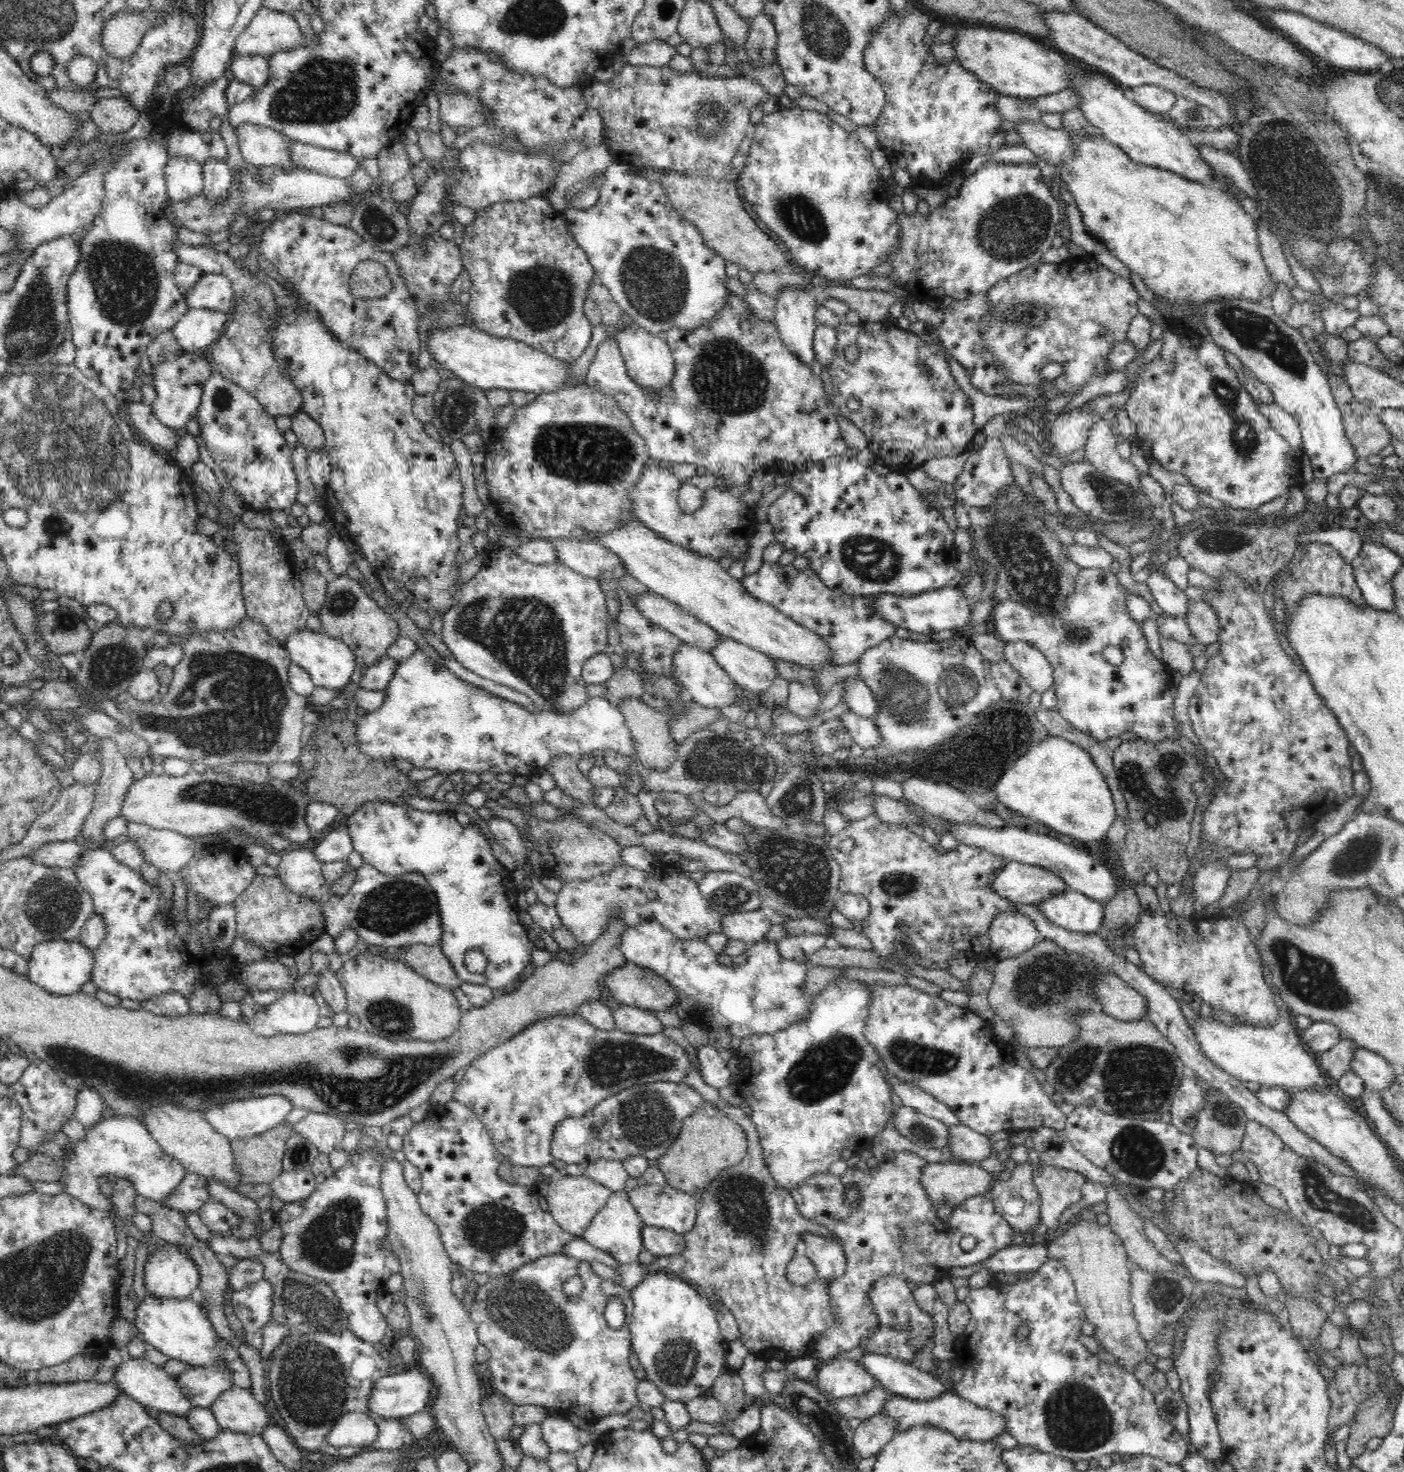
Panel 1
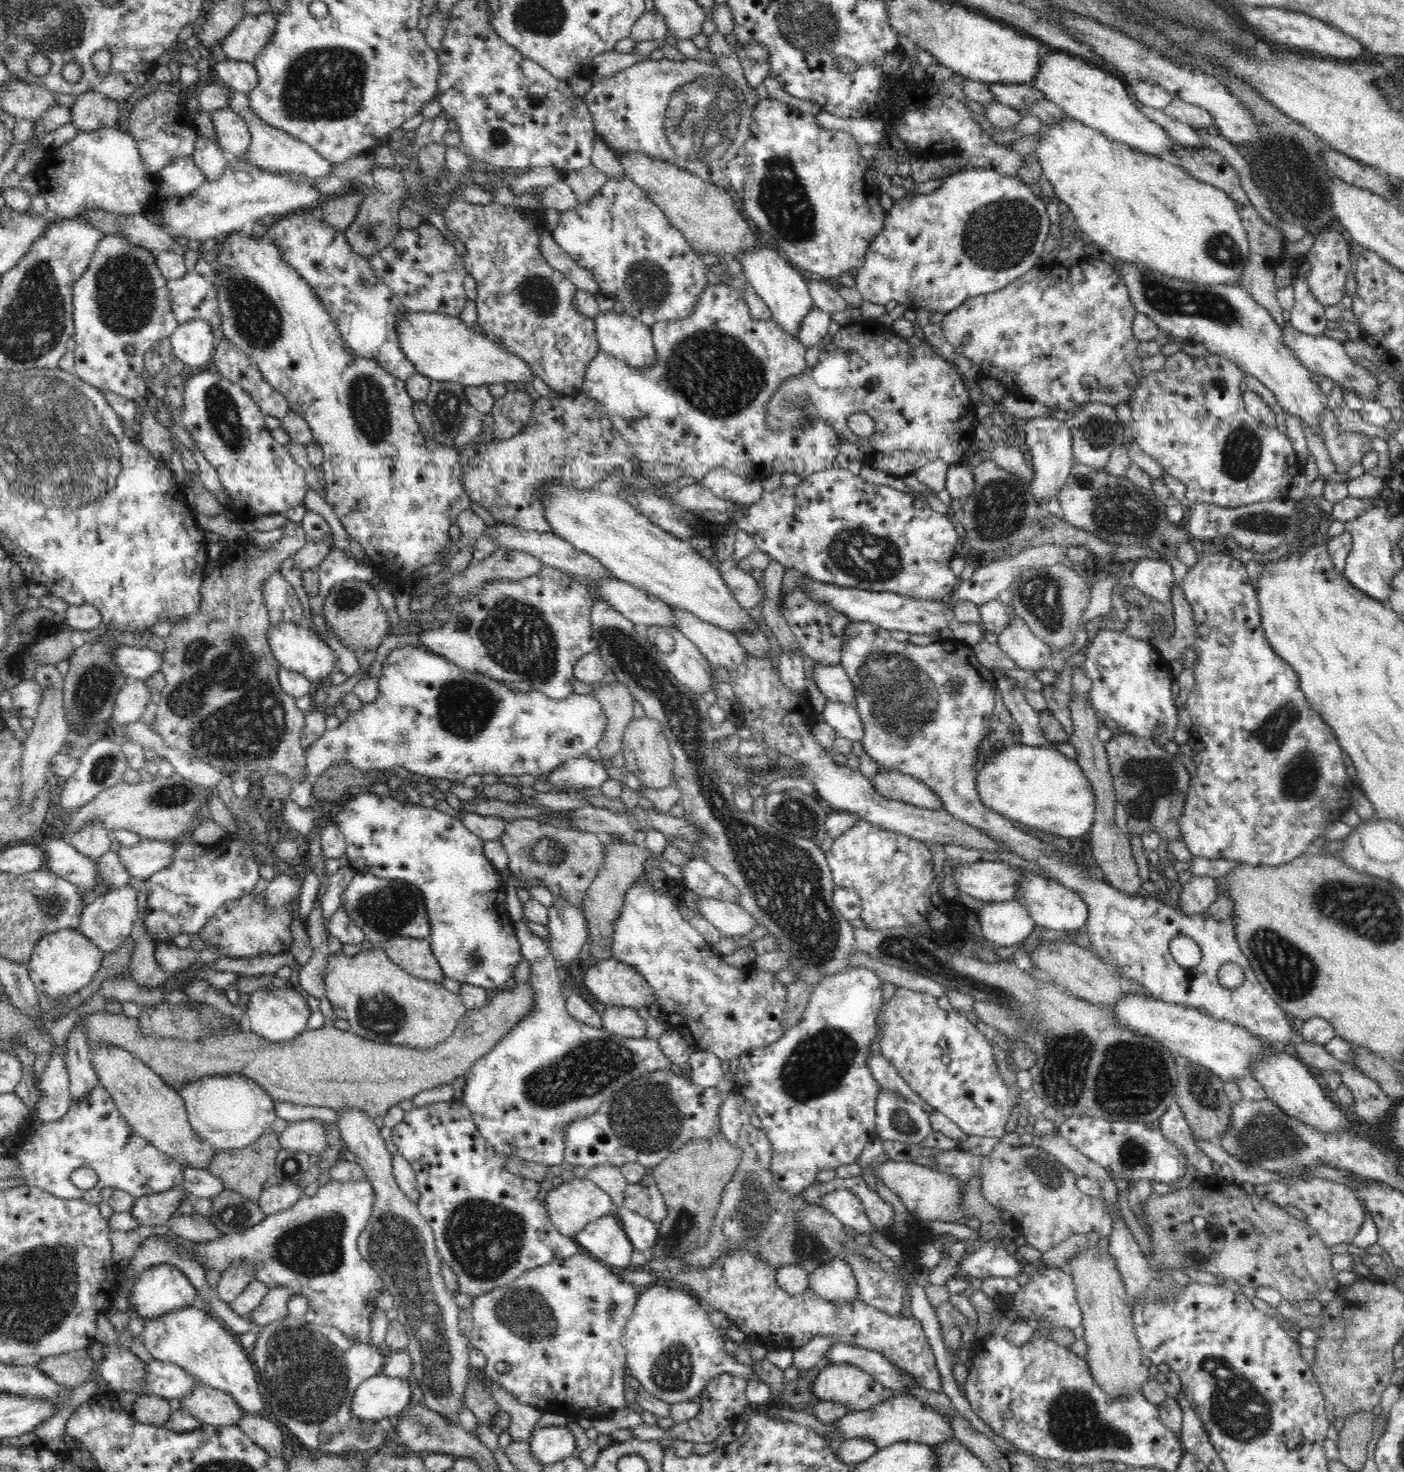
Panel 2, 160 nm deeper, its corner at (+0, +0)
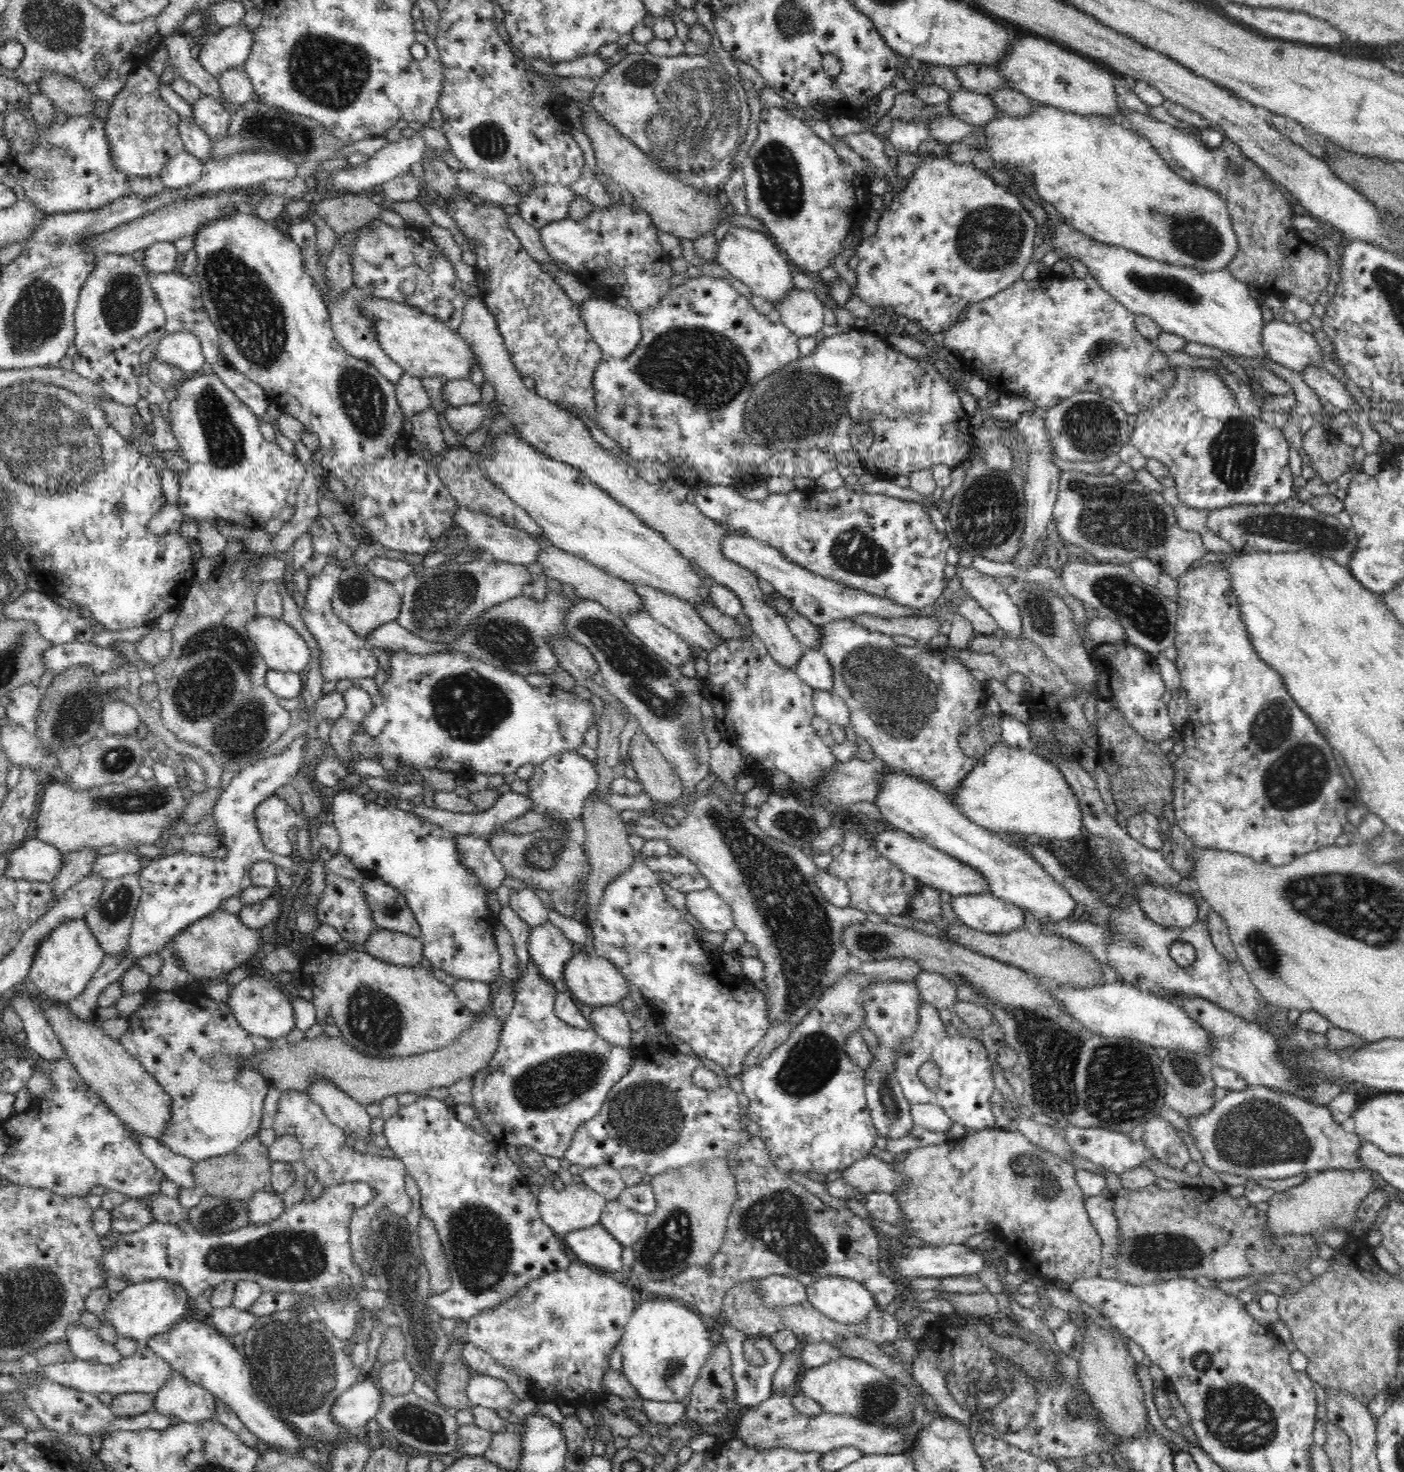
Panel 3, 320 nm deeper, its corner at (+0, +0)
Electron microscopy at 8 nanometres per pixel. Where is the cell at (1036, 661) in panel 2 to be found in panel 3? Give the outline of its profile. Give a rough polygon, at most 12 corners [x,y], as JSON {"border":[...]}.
{"border":[[956,565],[967,596],[990,613],[1008,639],[1024,638],[1022,616],[1006,585]]}

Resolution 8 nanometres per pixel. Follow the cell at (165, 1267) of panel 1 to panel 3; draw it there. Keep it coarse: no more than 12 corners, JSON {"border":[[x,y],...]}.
{"border":[[179,1284],[128,1285],[105,1305],[117,1336],[147,1343],[191,1302]]}

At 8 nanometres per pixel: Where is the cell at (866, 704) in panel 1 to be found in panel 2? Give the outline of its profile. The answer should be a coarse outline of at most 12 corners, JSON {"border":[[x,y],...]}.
{"border":[[816,663],[812,678],[828,701],[854,704],[842,665]]}

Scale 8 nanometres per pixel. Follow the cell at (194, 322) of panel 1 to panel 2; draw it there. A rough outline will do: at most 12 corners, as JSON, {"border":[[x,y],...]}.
{"border":[[194,318],[169,336],[185,368],[205,368],[213,354],[211,324]]}

